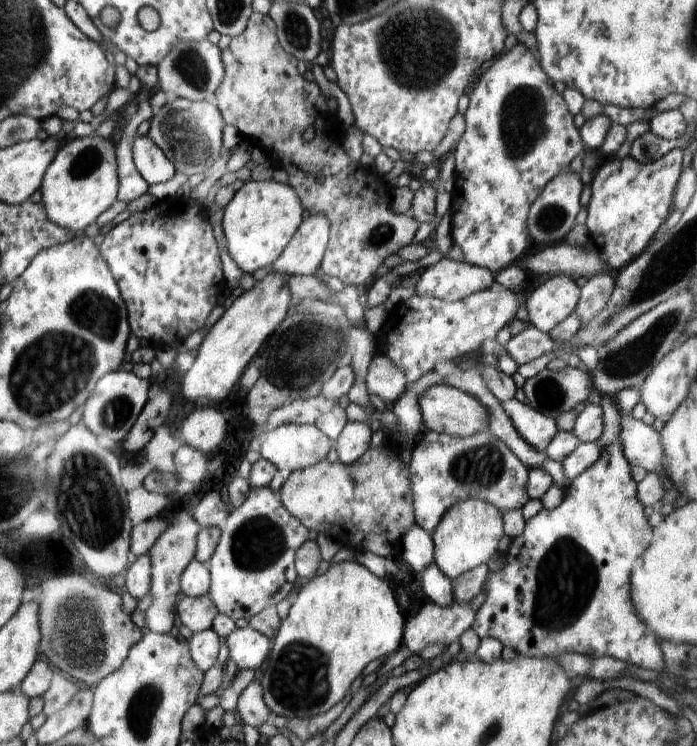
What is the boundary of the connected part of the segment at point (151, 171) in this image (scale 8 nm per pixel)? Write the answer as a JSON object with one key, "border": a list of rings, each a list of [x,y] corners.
{"border":[[[147,135],[132,136],[132,151],[134,167],[149,186],[165,183],[174,176],[174,164]]]}

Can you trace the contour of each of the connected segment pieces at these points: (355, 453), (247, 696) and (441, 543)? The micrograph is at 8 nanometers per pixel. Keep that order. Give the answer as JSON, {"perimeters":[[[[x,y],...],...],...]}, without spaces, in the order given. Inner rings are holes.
{"perimeters":[[[[348,422],[338,436],[336,452],[343,464],[354,464],[371,446],[372,430],[365,422]]],[[[250,682],[238,698],[236,711],[244,725],[259,728],[271,721],[271,712],[262,700],[262,686],[258,682]]],[[[482,500],[458,502],[447,511],[443,521],[436,526],[432,534],[433,563],[448,576],[448,580],[456,580],[464,573],[476,569],[476,566],[487,563],[490,556],[494,556],[498,542],[504,534],[502,513],[491,503]]]]}

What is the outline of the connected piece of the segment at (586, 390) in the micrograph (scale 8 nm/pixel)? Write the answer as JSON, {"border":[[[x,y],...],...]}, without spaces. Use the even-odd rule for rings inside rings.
{"border":[[[568,365],[560,371],[546,368],[527,379],[522,390],[528,406],[556,420],[565,412],[575,410],[578,404],[587,403],[592,392],[592,378],[589,372]]]}

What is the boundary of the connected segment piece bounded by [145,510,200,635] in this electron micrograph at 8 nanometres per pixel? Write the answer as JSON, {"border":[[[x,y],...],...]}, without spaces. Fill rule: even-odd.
{"border":[[[180,512],[174,520],[170,520],[169,528],[156,540],[156,543],[149,551],[150,558],[150,607],[145,611],[145,628],[152,633],[168,635],[174,625],[174,607],[176,607],[176,597],[181,592],[180,578],[183,571],[191,565],[194,552],[196,552],[196,534],[198,534],[198,524],[190,513]]]}

